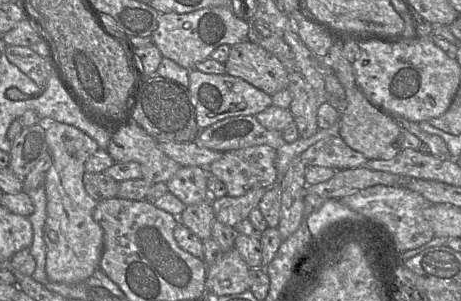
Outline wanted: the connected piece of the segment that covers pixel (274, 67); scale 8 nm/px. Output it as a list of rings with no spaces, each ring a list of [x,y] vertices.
[[[249,40],[231,46],[226,74],[241,78],[272,96],[288,88],[288,74],[277,57]]]

